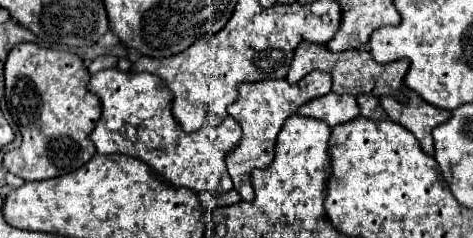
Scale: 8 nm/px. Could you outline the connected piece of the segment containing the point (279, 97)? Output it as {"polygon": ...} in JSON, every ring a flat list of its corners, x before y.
{"polygon":[[311,71,307,77,303,77,295,85,289,85,285,79,267,79,267,81,257,81,257,83,241,83,237,91,239,91,239,99,233,105,229,105,227,111,241,125,243,137,239,145,233,149,233,153,227,157,227,169,235,183,235,191,245,201,253,201,255,193,251,185,251,171,255,167,265,169,271,165,275,139,285,119,295,115,297,109,305,105,307,101,327,95,331,91,331,75,323,71]]}

